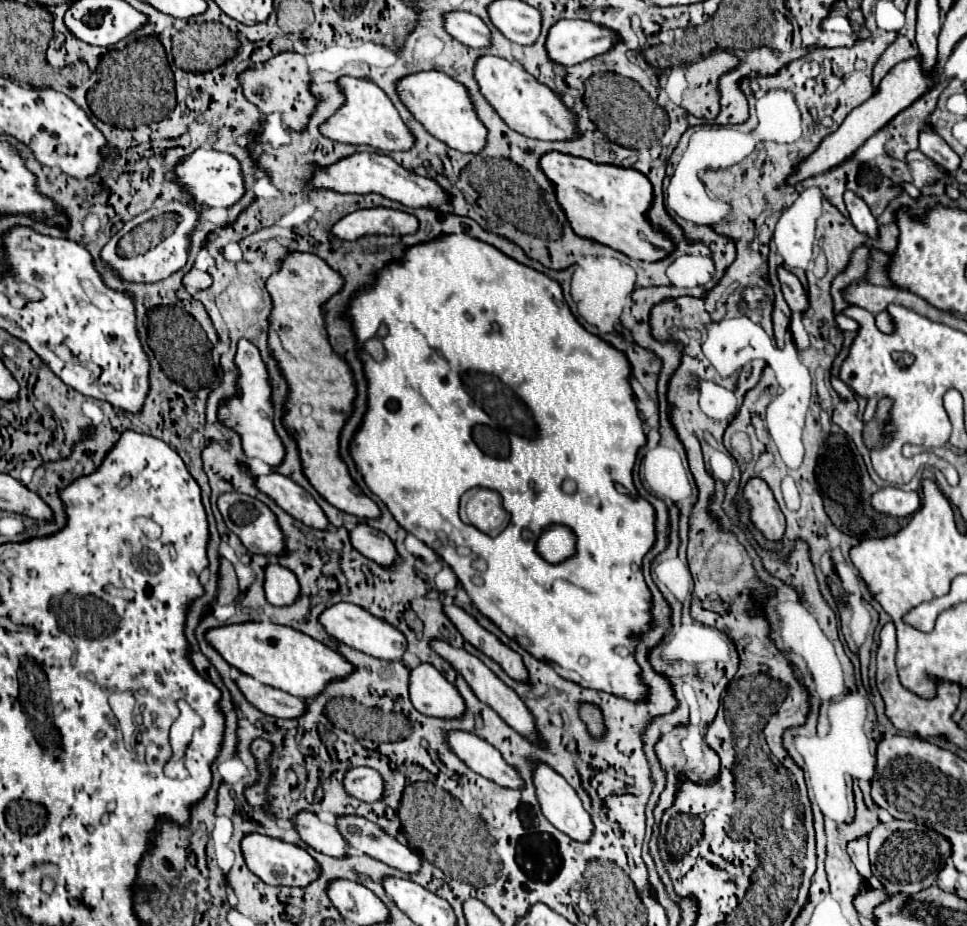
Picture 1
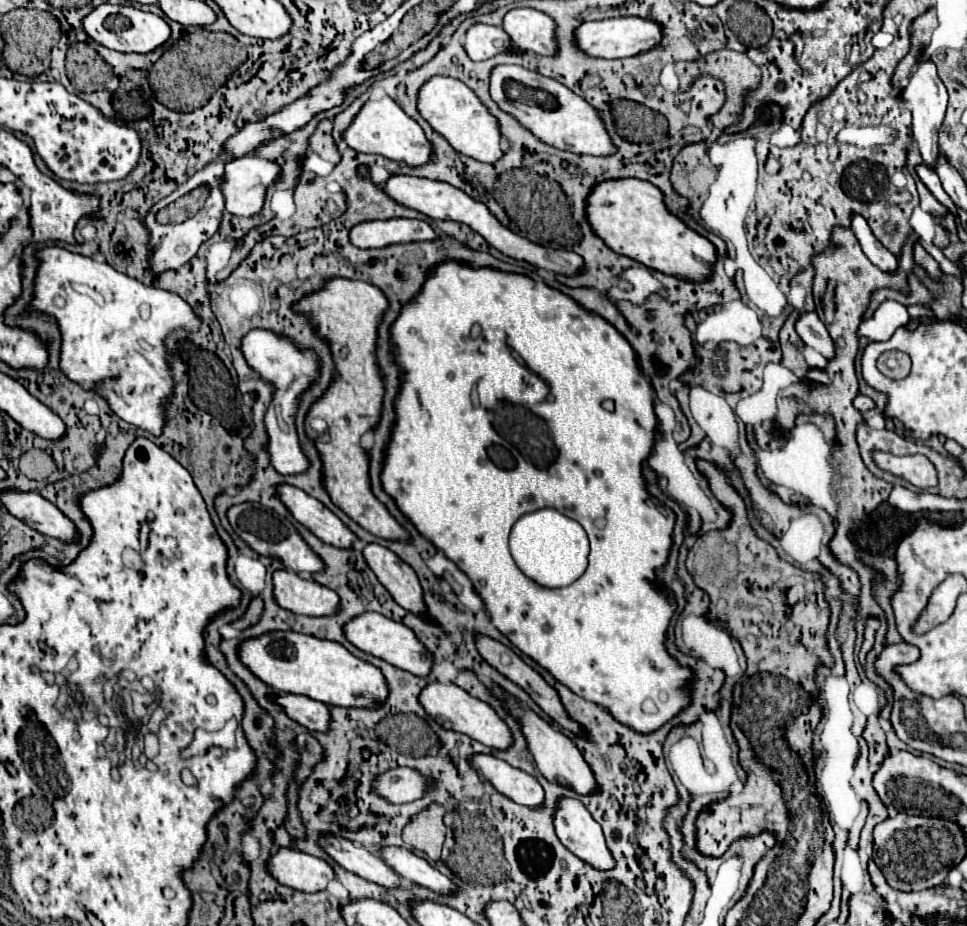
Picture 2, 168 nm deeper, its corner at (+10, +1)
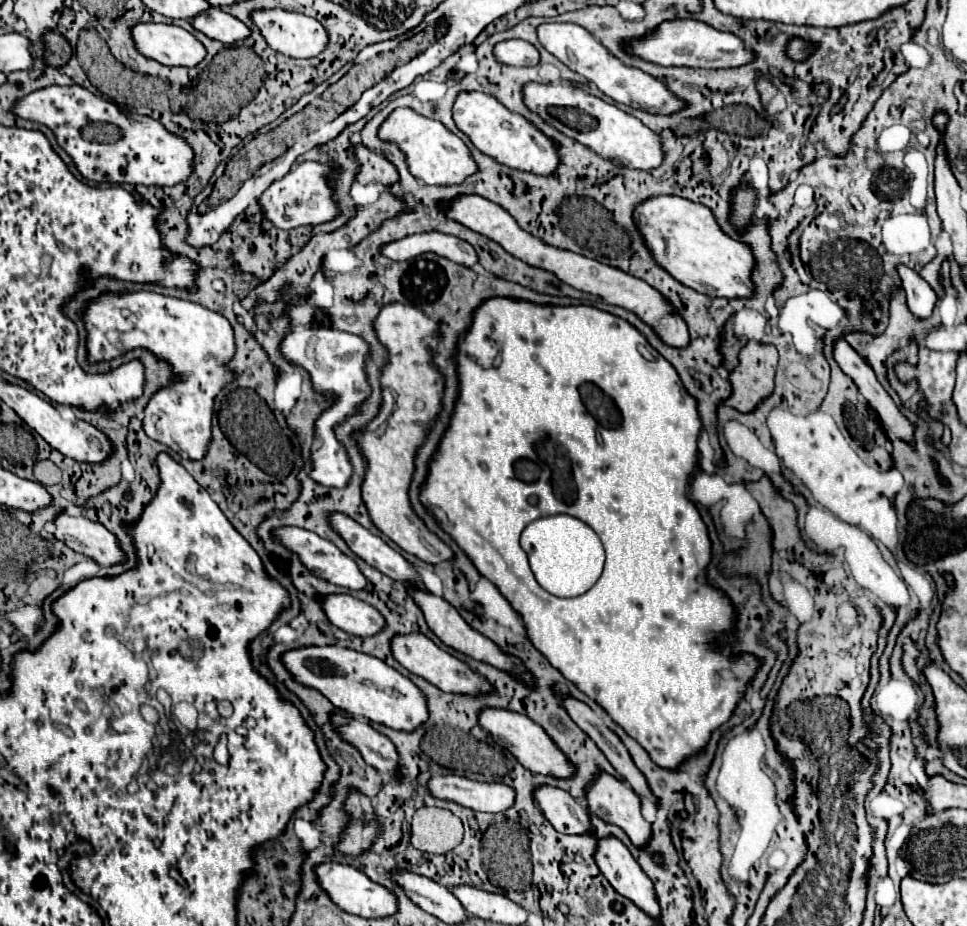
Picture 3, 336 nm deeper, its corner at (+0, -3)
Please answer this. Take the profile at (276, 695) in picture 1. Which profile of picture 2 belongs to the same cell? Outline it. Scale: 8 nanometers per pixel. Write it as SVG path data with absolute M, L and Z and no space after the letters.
M281 694L275 698L289 718L299 722L301 726L309 728L311 732L327 732L331 724L331 708L323 702L315 702L307 696L295 696L295 694Z

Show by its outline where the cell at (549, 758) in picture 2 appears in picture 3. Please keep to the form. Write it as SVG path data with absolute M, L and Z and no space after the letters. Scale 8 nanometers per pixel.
M599 770L599 774L593 778L593 782L589 782L585 786L585 802L587 802L587 808L591 814L623 828L635 846L643 846L649 840L651 824L645 822L641 816L641 798L635 792L627 792L627 788L615 776L607 774L605 770Z

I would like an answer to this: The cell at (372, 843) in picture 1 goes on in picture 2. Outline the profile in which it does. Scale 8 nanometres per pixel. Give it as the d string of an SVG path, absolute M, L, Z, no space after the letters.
M389 846L389 848L381 848L379 856L395 870L399 872L403 878L425 886L429 890L433 890L435 894L441 896L449 896L457 892L457 884L443 876L437 868L433 868L431 864L427 864L427 860L415 856L411 850L407 848L397 848L397 846Z

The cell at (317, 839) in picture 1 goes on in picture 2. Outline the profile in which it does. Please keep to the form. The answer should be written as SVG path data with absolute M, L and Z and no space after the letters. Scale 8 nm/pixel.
M327 836L327 840L321 838L319 842L329 852L329 856L345 870L349 870L369 882L385 886L385 888L401 886L399 874L393 872L393 868L387 866L387 862L379 854L369 852L367 848L355 846L353 842L345 840L341 836Z

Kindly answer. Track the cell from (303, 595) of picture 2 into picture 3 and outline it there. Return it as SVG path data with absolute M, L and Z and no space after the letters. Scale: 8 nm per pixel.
M325 594L317 600L329 622L347 634L373 636L385 626L385 620L373 606L349 594Z

